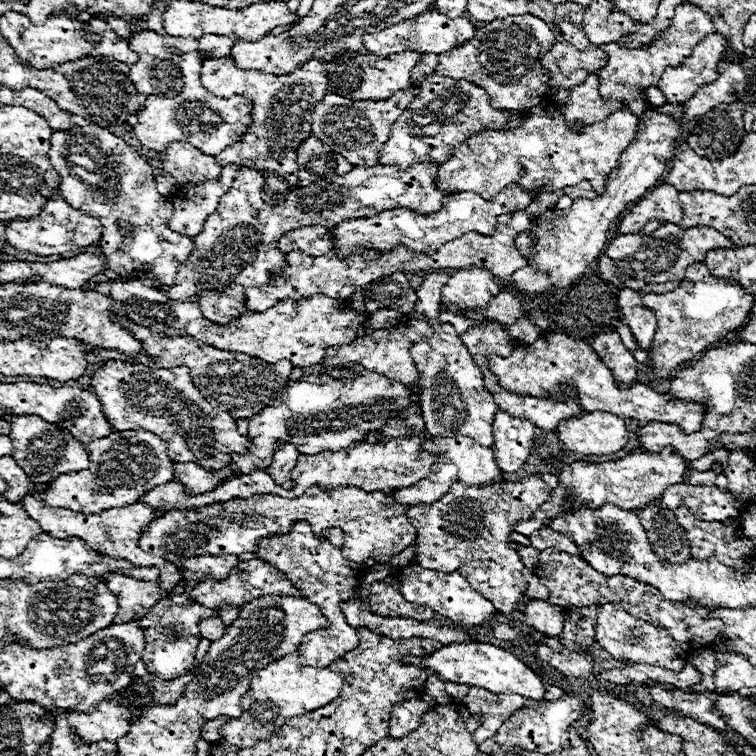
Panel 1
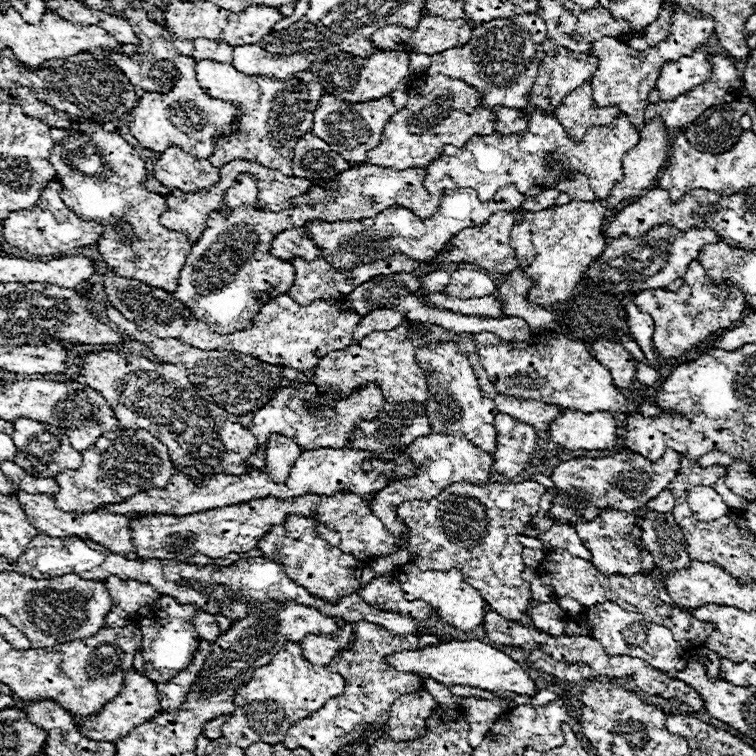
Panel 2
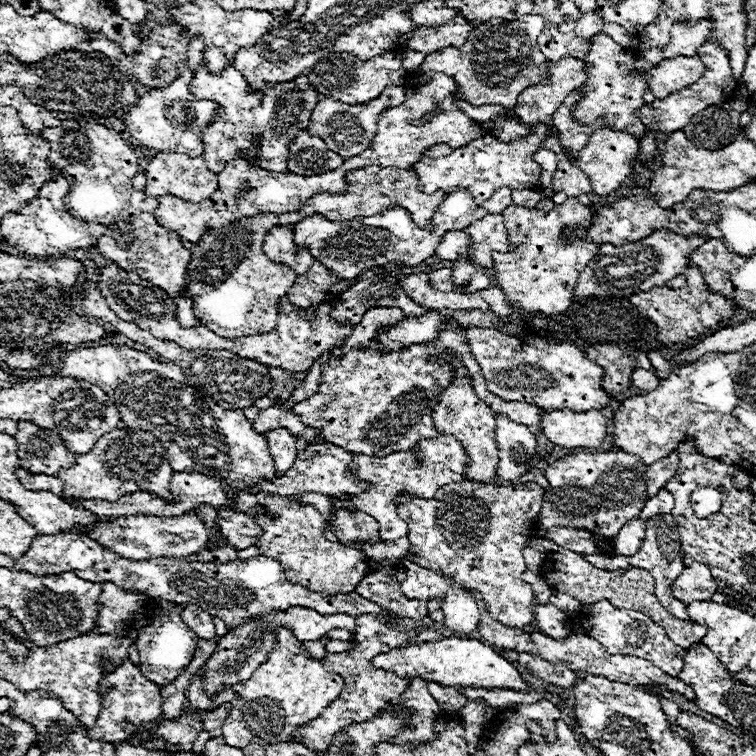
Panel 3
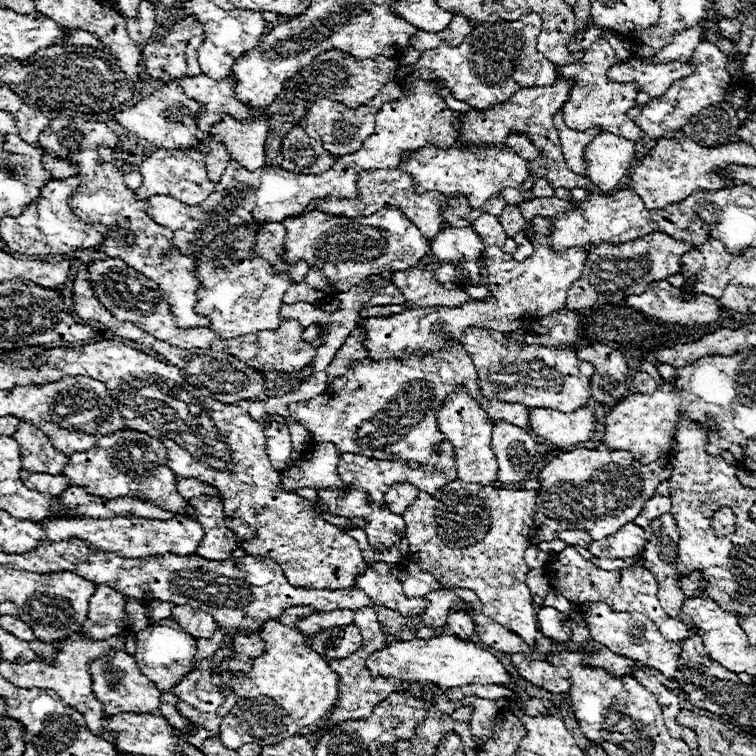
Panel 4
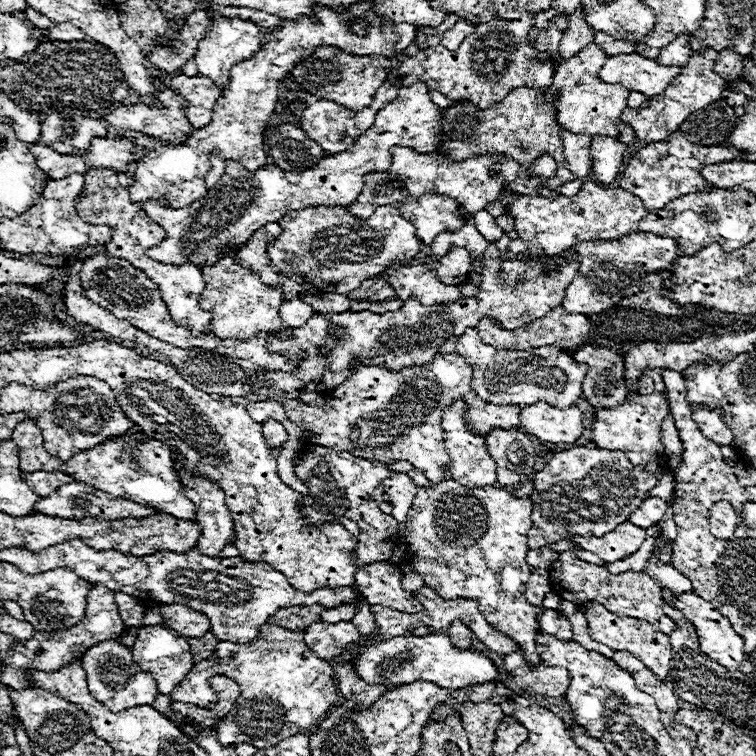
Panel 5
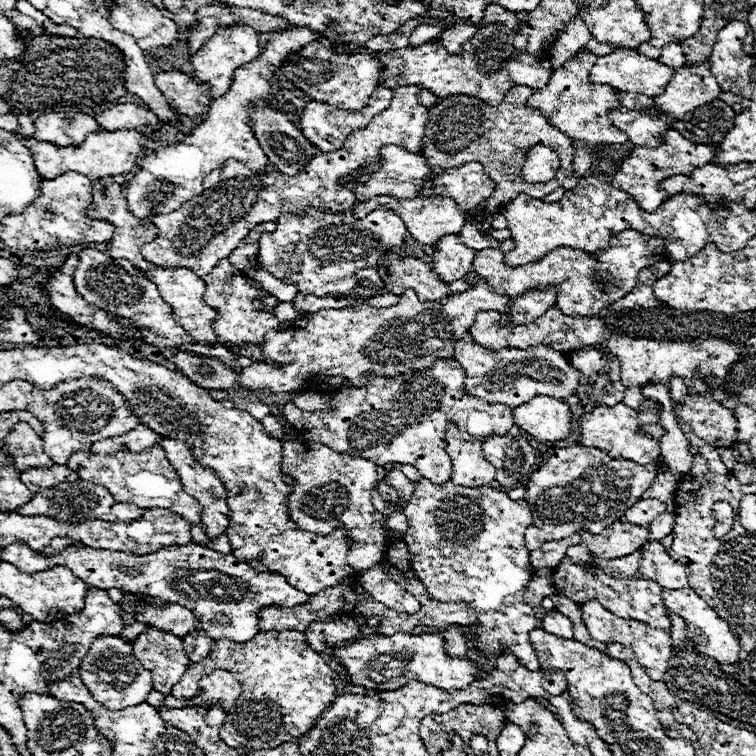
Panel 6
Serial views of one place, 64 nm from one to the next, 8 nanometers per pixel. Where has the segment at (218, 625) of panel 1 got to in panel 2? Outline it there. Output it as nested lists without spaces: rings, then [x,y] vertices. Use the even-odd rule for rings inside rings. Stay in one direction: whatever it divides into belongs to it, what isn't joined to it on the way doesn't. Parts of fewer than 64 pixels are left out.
[[[198,612],[198,616],[194,618],[194,626],[196,626],[196,632],[198,632],[200,640],[214,642],[220,636],[220,626],[218,626],[216,618],[208,612]]]

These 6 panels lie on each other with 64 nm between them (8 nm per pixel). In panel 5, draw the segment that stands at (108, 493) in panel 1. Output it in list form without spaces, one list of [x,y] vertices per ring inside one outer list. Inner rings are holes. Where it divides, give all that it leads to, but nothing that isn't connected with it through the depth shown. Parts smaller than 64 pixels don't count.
[[[132,436],[108,438],[102,444],[82,450],[64,462],[62,470],[72,474],[76,482],[94,486],[106,492],[110,498],[126,498],[136,504],[148,504],[150,508],[160,508],[160,512],[178,516],[182,520],[194,520],[194,504],[184,496],[178,472],[172,470],[170,448],[160,440],[140,442]]]

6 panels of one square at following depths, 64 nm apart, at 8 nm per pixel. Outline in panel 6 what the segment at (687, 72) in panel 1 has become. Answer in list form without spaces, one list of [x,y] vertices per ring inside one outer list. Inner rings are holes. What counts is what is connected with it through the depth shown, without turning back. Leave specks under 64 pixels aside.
[[[616,50],[608,56],[600,56],[598,62],[592,68],[592,80],[600,82],[600,84],[610,84],[622,92],[642,92],[644,96],[658,96],[664,92],[666,84],[670,82],[670,78],[674,76],[674,70],[658,60],[646,58],[642,54],[638,54],[636,50]]]

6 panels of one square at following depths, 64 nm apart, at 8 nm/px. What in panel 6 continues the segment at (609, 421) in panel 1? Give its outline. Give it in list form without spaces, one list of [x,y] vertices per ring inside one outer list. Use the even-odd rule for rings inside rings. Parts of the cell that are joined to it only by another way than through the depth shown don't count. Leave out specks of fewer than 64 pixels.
[[[536,396],[534,400],[514,408],[514,422],[538,440],[564,440],[572,432],[572,410],[560,400]]]

